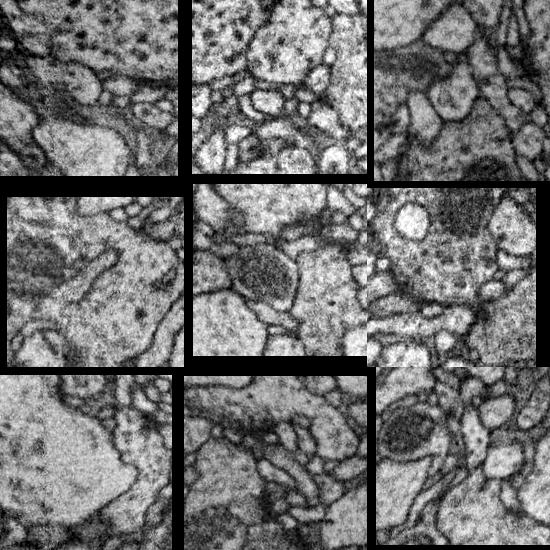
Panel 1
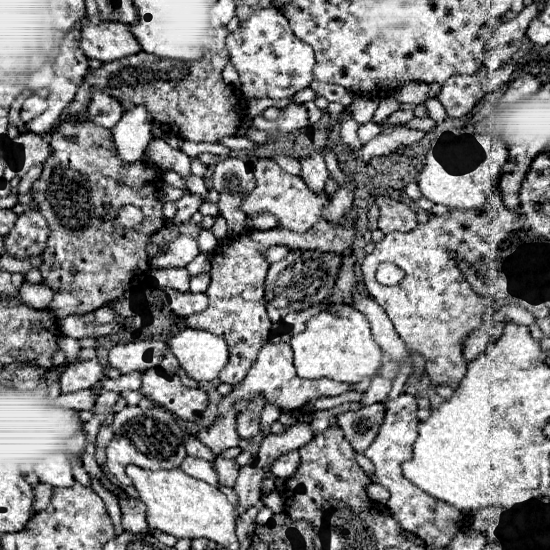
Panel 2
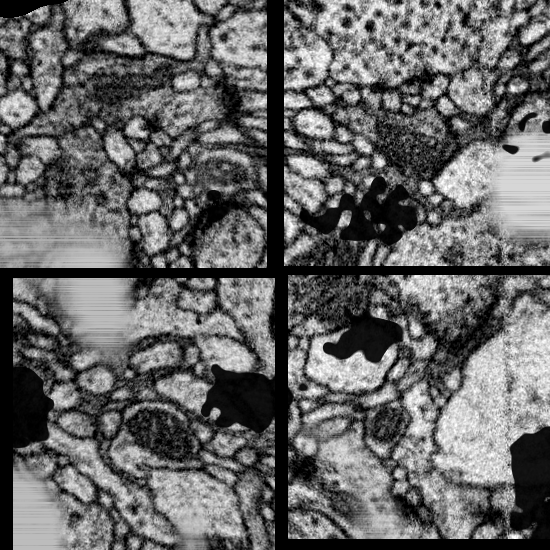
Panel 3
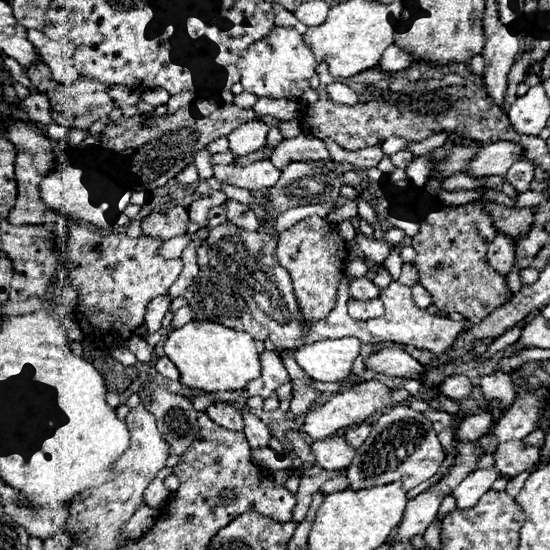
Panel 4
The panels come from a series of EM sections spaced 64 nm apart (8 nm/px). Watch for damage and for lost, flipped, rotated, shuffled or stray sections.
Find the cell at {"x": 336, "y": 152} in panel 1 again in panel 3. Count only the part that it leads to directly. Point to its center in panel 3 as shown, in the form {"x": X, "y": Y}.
{"x": 223, "y": 170}

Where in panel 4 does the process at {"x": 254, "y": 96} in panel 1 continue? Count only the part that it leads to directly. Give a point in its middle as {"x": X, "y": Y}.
{"x": 251, "y": 137}

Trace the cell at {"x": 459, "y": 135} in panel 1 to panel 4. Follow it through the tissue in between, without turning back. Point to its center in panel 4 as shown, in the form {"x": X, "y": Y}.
{"x": 450, "y": 244}

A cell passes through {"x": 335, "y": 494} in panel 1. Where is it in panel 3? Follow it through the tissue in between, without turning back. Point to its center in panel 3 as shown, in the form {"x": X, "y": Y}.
{"x": 249, "y": 455}

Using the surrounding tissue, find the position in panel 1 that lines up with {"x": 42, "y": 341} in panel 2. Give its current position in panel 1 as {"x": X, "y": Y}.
{"x": 496, "y": 336}

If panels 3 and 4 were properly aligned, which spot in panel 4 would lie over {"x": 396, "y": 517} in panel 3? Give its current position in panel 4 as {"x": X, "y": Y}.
{"x": 175, "y": 514}

